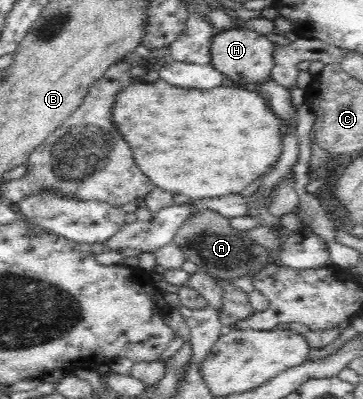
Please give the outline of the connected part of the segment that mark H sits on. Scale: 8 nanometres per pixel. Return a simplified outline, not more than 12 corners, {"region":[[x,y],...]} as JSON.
{"region":[[244,27],[213,37],[211,64],[236,86],[271,80],[275,45]]}

